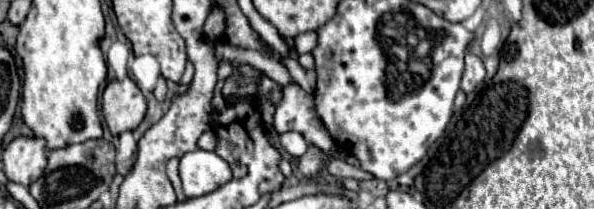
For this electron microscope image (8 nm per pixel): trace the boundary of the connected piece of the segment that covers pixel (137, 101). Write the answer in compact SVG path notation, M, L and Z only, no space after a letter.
M131 78L111 80L103 92L103 116L113 136L135 130L147 112L147 102Z

